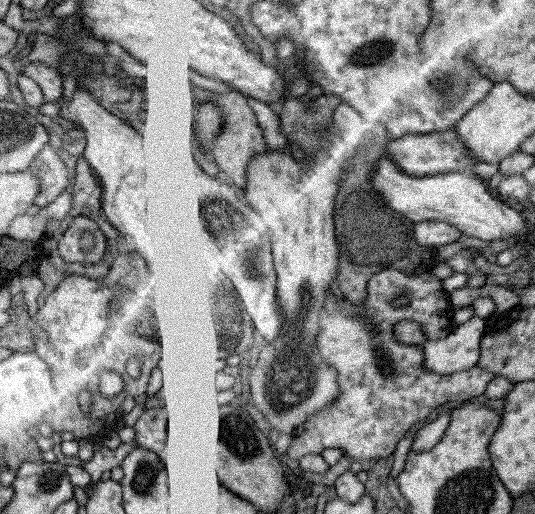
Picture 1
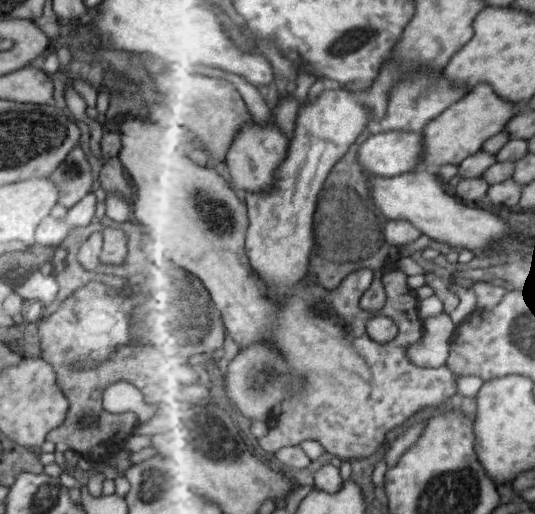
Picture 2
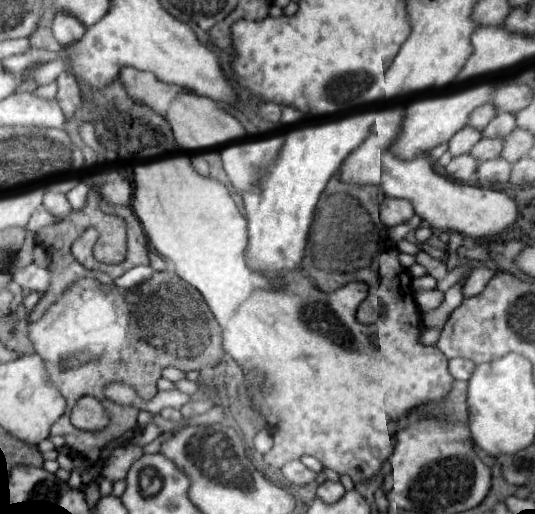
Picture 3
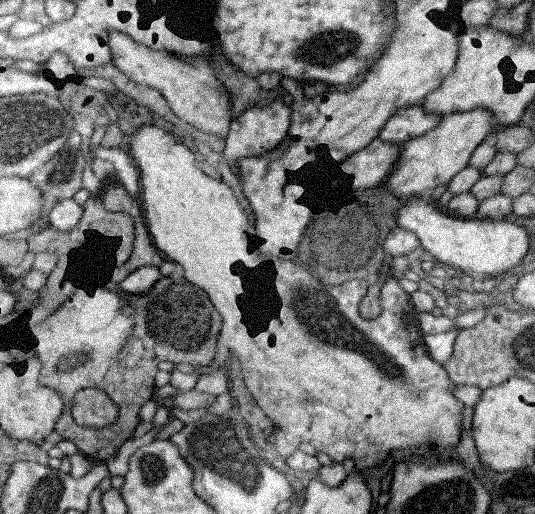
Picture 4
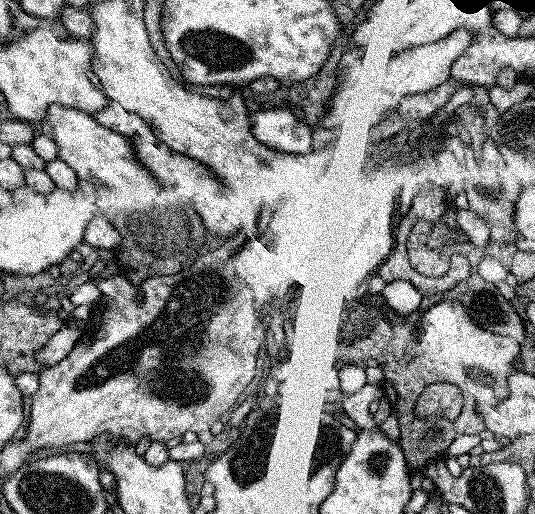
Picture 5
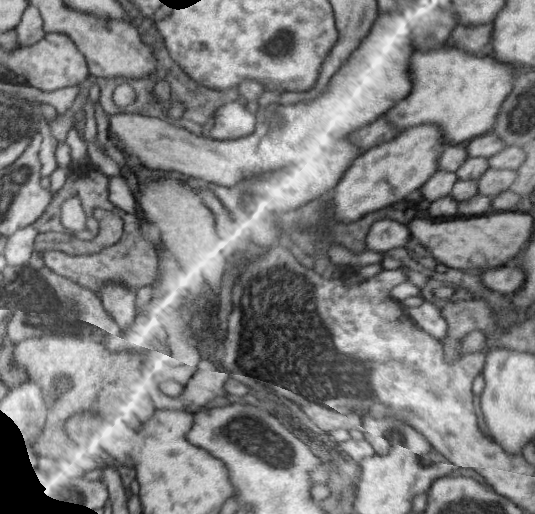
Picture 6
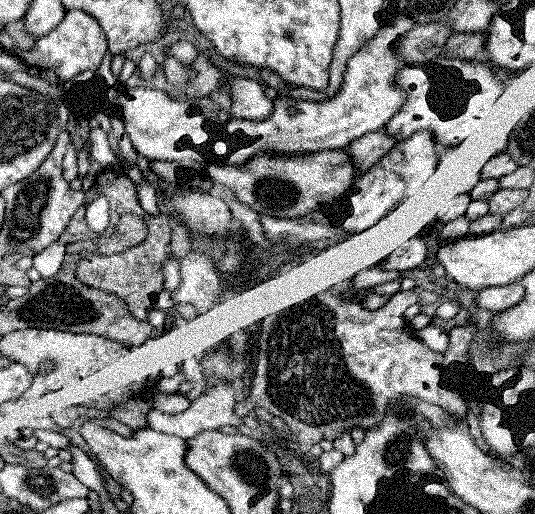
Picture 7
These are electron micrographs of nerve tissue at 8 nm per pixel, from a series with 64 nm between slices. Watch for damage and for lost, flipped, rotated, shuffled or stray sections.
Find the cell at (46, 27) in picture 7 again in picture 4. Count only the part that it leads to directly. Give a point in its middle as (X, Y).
(59, 9)

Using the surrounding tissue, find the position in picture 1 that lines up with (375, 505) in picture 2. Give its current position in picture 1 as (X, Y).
(392, 507)

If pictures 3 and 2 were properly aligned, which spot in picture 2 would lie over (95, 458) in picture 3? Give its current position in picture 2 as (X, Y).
(96, 460)

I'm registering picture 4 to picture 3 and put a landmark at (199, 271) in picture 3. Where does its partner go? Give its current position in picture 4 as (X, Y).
(201, 268)

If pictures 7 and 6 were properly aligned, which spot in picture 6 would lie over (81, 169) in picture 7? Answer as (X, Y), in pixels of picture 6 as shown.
(56, 166)

